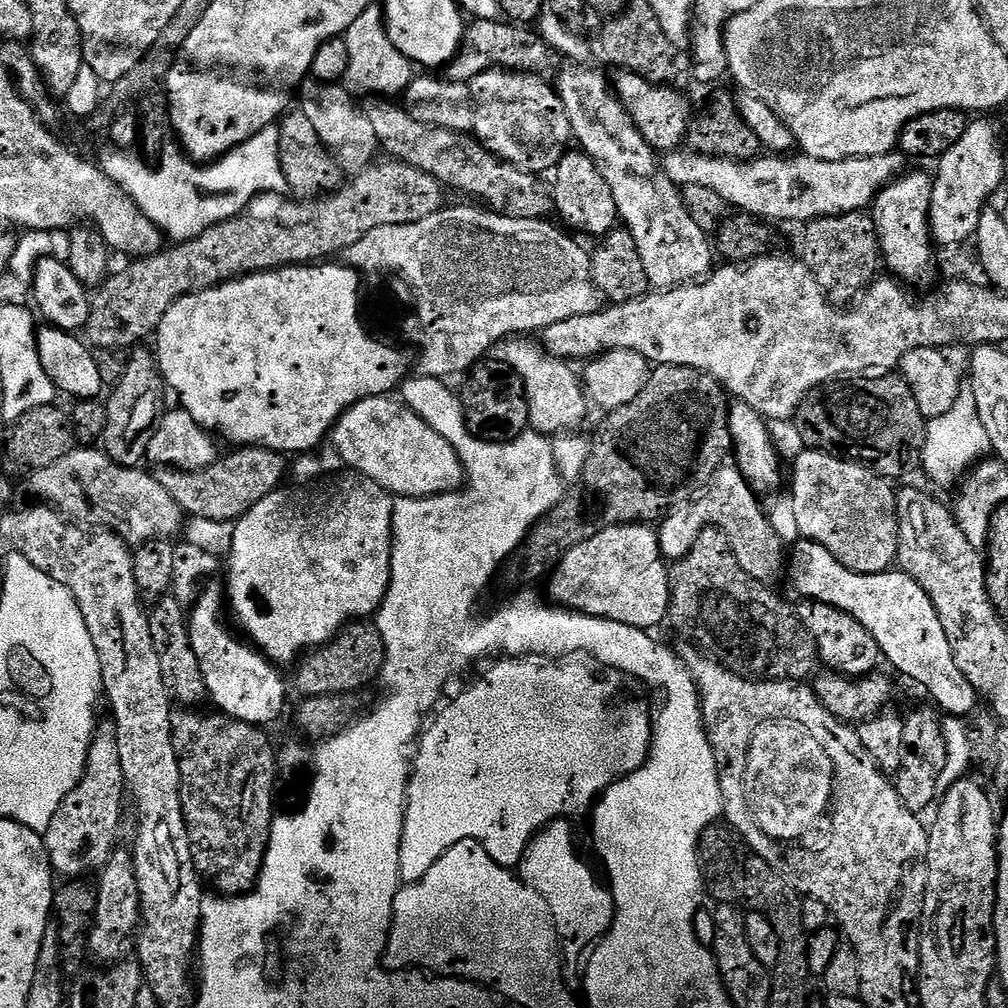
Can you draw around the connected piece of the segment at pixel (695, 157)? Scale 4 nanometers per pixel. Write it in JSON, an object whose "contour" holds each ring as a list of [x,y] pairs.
{"contour":[[[679,148],[663,157],[662,167],[677,187],[705,186],[721,195],[725,205],[734,206],[745,215],[768,222],[776,220],[805,224],[824,216],[867,209],[881,188],[891,184],[905,171],[904,163],[905,157],[896,150],[887,152],[885,156],[865,156],[862,160],[824,160],[803,154],[770,154],[755,160],[736,161]]]}

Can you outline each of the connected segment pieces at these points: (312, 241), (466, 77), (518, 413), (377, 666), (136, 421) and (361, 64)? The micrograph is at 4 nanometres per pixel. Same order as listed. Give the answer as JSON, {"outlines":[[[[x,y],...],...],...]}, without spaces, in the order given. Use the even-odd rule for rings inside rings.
{"outlines":[[[[395,158],[376,163],[360,168],[349,184],[341,183],[335,192],[316,199],[306,198],[298,203],[286,200],[281,193],[260,193],[249,204],[250,210],[236,219],[216,223],[190,241],[129,263],[124,268],[128,273],[124,280],[113,275],[105,279],[97,296],[95,293],[86,329],[87,343],[96,350],[131,349],[143,341],[143,336],[155,333],[175,300],[197,291],[198,286],[223,284],[233,274],[320,262],[335,257],[335,252],[343,253],[375,227],[418,222],[445,207],[445,185],[430,174]],[[328,228],[332,228],[332,233],[328,233]],[[215,240],[220,240],[224,252],[212,253]]],[[[477,20],[469,23],[464,42],[460,46],[460,51],[456,53],[456,59],[447,65],[447,79],[470,82],[478,74],[497,66],[505,70],[539,73],[540,67],[548,60],[550,48],[535,31],[528,31],[532,30],[524,26],[517,26],[512,22],[501,22],[500,20]]],[[[490,359],[473,365],[463,377],[464,389],[460,392],[460,404],[464,407],[462,416],[473,429],[481,433],[505,432],[505,437],[512,438],[529,427],[526,390],[515,369],[499,359]]],[[[356,622],[339,639],[313,651],[299,665],[301,668],[300,673],[296,676],[296,688],[301,692],[301,697],[304,698],[309,696],[338,696],[349,694],[348,692],[356,692],[359,688],[366,687],[371,680],[375,681],[379,677],[383,662],[384,640],[381,638],[375,623]]],[[[144,346],[137,347],[132,354],[112,397],[106,400],[108,425],[105,426],[102,439],[102,448],[108,457],[127,468],[135,468],[145,463],[146,441],[161,418],[160,403],[164,400],[164,392],[166,393],[164,376],[159,370],[155,355],[149,349],[147,352]]],[[[370,5],[351,24],[344,39],[347,42],[348,66],[342,85],[353,97],[396,98],[396,95],[407,91],[414,79],[414,68],[390,40],[384,25],[384,12],[379,5]]]]}

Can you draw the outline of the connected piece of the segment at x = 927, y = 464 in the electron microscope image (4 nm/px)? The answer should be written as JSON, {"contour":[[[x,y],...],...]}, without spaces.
{"contour":[[[964,386],[950,410],[942,418],[927,421],[922,472],[936,484],[948,484],[955,476],[963,477],[981,458],[992,452],[992,443],[978,418],[971,387]]]}

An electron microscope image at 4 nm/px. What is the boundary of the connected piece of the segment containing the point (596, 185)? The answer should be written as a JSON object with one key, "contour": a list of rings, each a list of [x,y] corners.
{"contour":[[[575,151],[563,153],[555,165],[557,168],[552,188],[554,192],[552,204],[554,208],[557,208],[559,216],[565,221],[562,222],[569,229],[574,228],[596,236],[595,238],[603,238],[617,227],[619,221],[617,202],[596,163],[583,151]]]}

